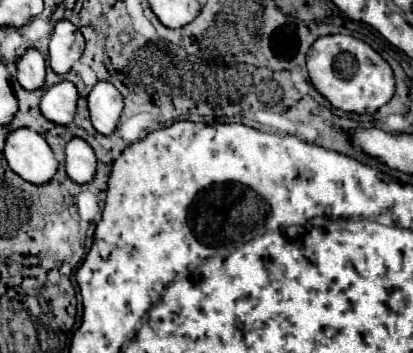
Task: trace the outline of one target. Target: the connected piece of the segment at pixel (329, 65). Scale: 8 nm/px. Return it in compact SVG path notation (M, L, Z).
M326 35L316 39L308 51L308 73L318 93L342 111L376 113L394 95L394 73L390 65L368 43L352 35Z

